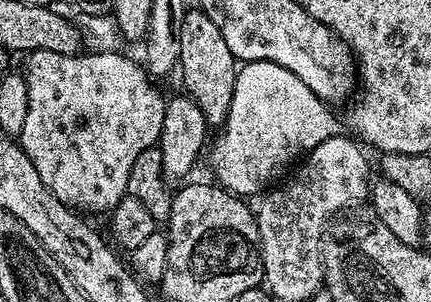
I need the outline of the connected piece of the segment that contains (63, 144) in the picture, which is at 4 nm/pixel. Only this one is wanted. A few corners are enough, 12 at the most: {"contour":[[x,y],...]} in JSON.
{"contour":[[33,51],[17,136],[66,207],[110,212],[167,99],[131,59]]}

